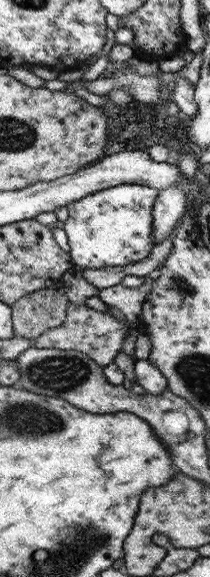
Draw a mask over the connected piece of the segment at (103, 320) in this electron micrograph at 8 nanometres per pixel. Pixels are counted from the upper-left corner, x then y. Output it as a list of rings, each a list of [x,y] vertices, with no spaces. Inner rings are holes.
[[[71,304],[67,308],[64,322],[41,334],[34,340],[34,346],[56,350],[77,350],[90,355],[101,367],[116,361],[121,352],[122,342],[128,334],[126,323],[118,321],[110,313],[94,310],[86,304]]]

